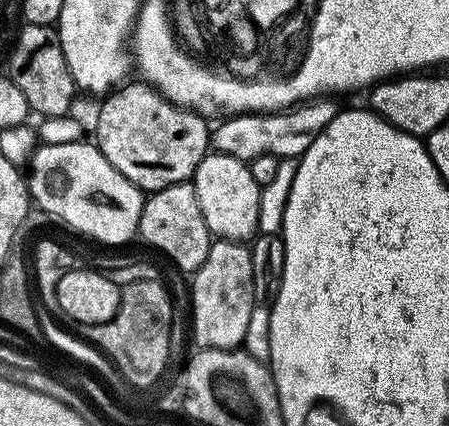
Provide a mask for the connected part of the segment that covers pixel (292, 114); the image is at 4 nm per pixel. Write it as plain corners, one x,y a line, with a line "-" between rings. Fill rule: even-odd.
314,100
309,104
299,105
297,108
287,109
285,112
273,113
244,113
227,117
212,130
212,146
219,154
227,154
233,158
249,164
260,156
276,156
284,158
298,158
316,140
316,136
332,121
336,113
336,106
330,100

